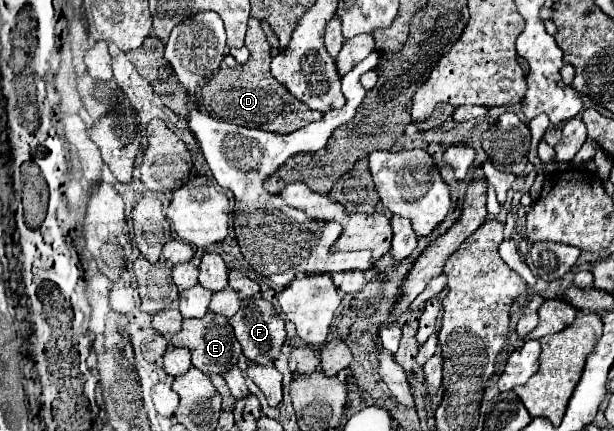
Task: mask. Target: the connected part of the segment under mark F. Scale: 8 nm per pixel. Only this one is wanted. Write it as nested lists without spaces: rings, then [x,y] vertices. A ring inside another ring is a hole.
[[[255,296],[255,298],[247,298],[247,300],[241,300],[241,308],[235,316],[229,318],[231,326],[233,326],[233,332],[243,348],[243,354],[255,362],[255,364],[271,364],[279,352],[281,352],[281,346],[285,342],[285,324],[281,320],[281,316],[275,312],[273,304],[261,296]]]

